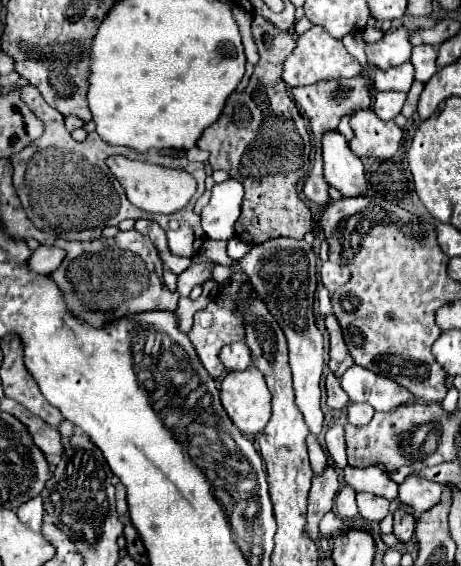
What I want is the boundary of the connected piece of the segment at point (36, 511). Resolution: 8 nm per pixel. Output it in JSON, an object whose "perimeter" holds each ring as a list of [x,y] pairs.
{"perimeter":[[[40,496],[24,502],[24,504],[16,510],[20,522],[24,522],[24,524],[26,524],[30,530],[34,530],[34,532],[38,532],[40,526],[42,526],[42,512],[44,512],[44,506],[42,506],[42,498],[40,498]]]}

